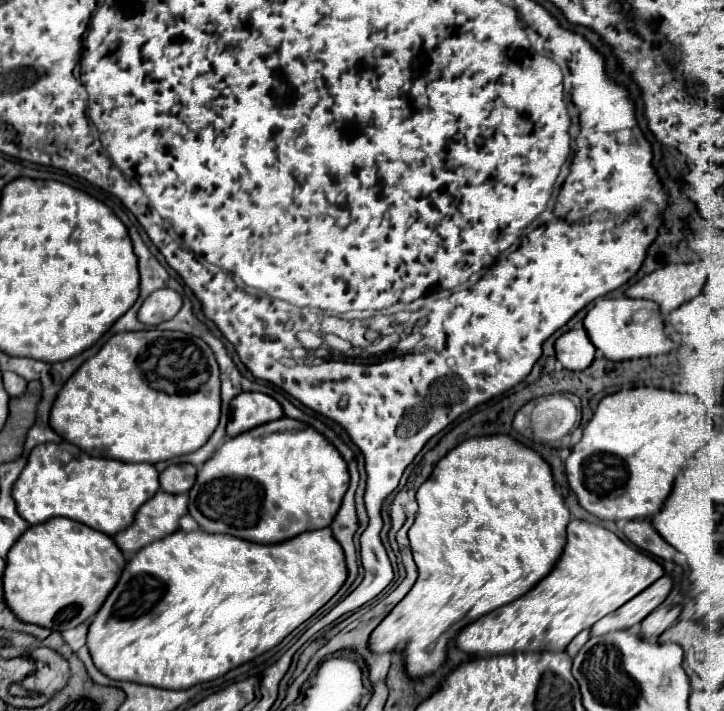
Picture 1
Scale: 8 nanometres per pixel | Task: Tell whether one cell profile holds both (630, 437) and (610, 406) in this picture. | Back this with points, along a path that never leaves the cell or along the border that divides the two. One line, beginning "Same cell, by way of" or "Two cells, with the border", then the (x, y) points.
Same cell, by way of (622, 420)

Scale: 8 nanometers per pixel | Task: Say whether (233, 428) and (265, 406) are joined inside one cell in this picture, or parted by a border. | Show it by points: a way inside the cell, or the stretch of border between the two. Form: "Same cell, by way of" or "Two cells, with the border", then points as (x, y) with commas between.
Same cell, by way of (247, 423)

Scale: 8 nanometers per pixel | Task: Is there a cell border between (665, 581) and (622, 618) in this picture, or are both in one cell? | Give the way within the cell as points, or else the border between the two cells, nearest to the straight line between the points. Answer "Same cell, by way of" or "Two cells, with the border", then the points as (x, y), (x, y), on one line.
Same cell, by way of (643, 600)

